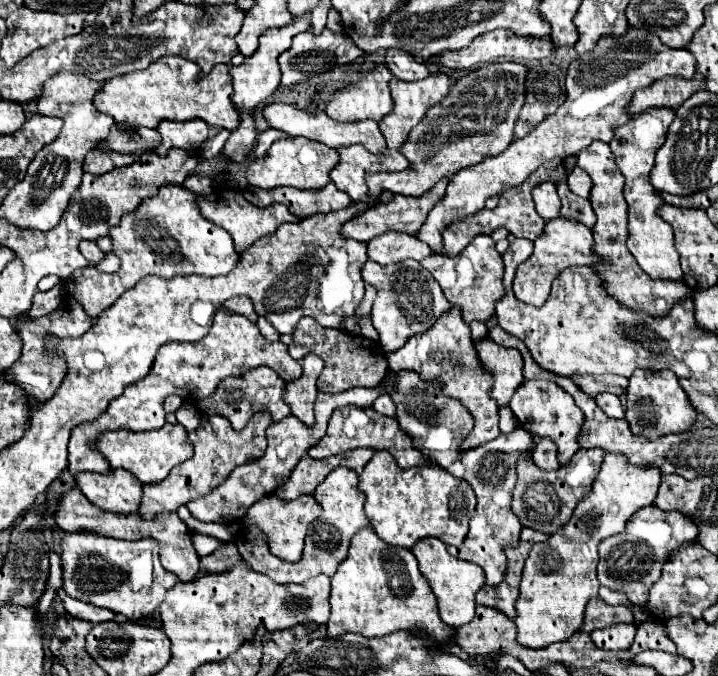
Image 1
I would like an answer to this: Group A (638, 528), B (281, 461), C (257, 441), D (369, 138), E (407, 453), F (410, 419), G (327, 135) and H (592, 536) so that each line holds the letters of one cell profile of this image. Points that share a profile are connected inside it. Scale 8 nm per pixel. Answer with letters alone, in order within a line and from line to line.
A
B
C
D G
E
F
H

